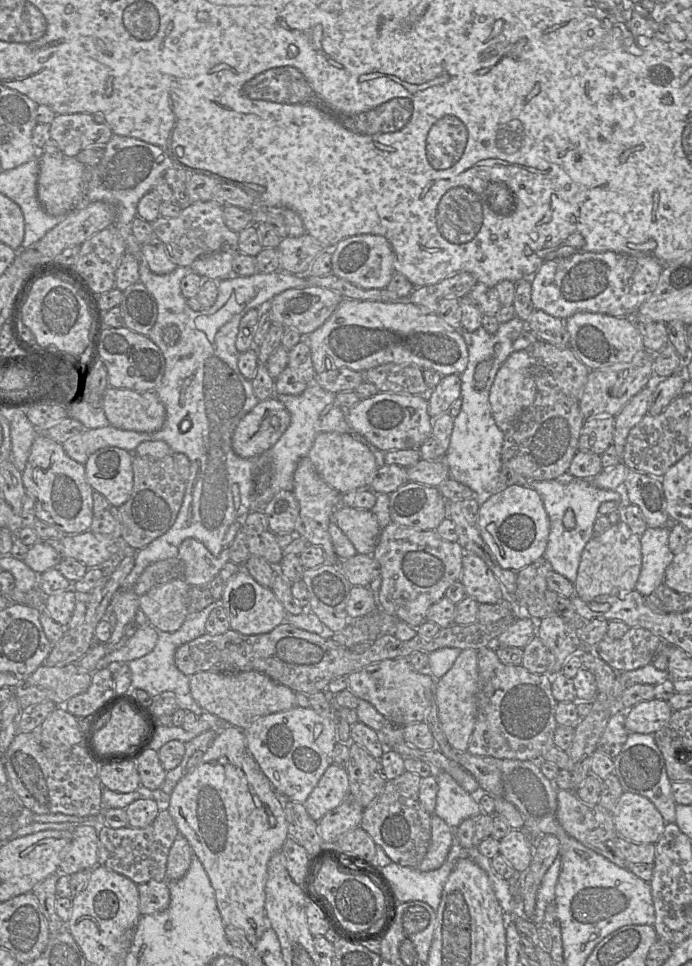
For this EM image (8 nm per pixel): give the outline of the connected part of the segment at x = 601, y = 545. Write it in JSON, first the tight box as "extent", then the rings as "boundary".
{"extent":[574,521,642,601],"boundary":[[[620,521],[609,529],[593,537],[585,545],[574,591],[584,601],[612,594],[627,593],[635,589],[642,566],[640,536],[632,532],[629,526]]]}

